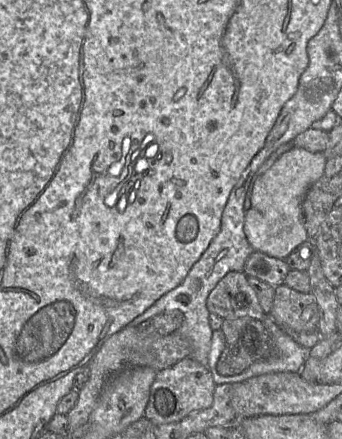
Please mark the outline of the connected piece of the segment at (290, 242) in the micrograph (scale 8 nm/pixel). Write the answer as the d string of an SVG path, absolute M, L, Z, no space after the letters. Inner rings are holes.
M293 147L256 178L244 223L246 238L254 251L285 260L293 250L309 240L304 225L302 202L310 186L324 175L326 160L323 152Z

